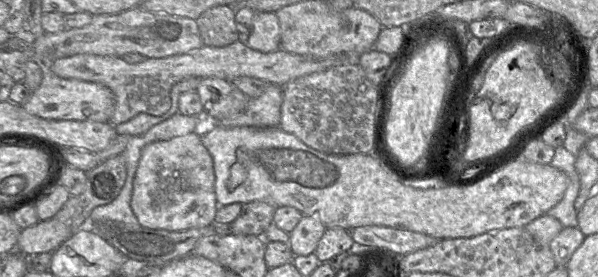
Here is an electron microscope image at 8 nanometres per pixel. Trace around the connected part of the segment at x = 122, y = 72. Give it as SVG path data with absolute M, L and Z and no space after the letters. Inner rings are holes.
M238 40L225 47L204 45L185 54L148 58L136 64L128 64L121 57L77 54L55 60L50 68L58 77L99 83L109 88L115 100L114 112L109 123L116 126L141 113L152 116L165 114L171 107L172 86L187 77L214 77L232 81L237 77L247 76L285 86L300 76L325 71L333 66L359 64L360 55L357 52L341 52L320 58L287 52L282 48L262 53Z

